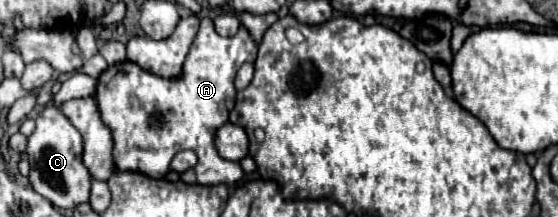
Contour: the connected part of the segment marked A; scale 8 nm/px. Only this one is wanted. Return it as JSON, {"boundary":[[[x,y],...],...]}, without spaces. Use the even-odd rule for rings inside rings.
{"boundary":[[[204,17],[184,61],[182,75],[164,79],[130,61],[108,67],[98,77],[94,99],[102,123],[112,133],[112,157],[116,167],[120,171],[138,171],[152,179],[162,179],[170,169],[172,157],[182,149],[192,149],[198,155],[198,163],[192,169],[194,181],[190,181],[188,171],[184,175],[186,183],[234,185],[240,181],[244,175],[240,163],[226,161],[218,155],[214,135],[228,121],[228,113],[236,101],[236,71],[242,63],[254,61],[256,51],[258,47],[244,27],[240,27],[234,37],[220,37],[214,31],[212,19]]]}

